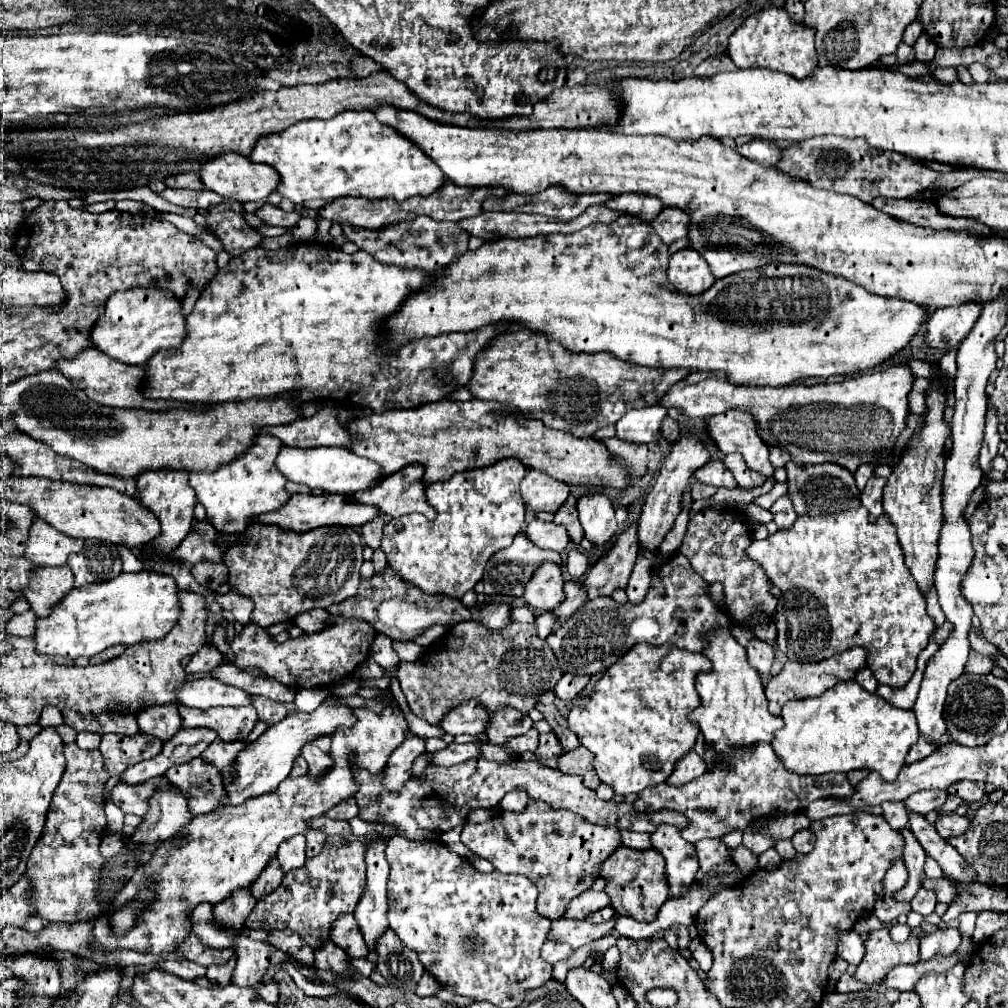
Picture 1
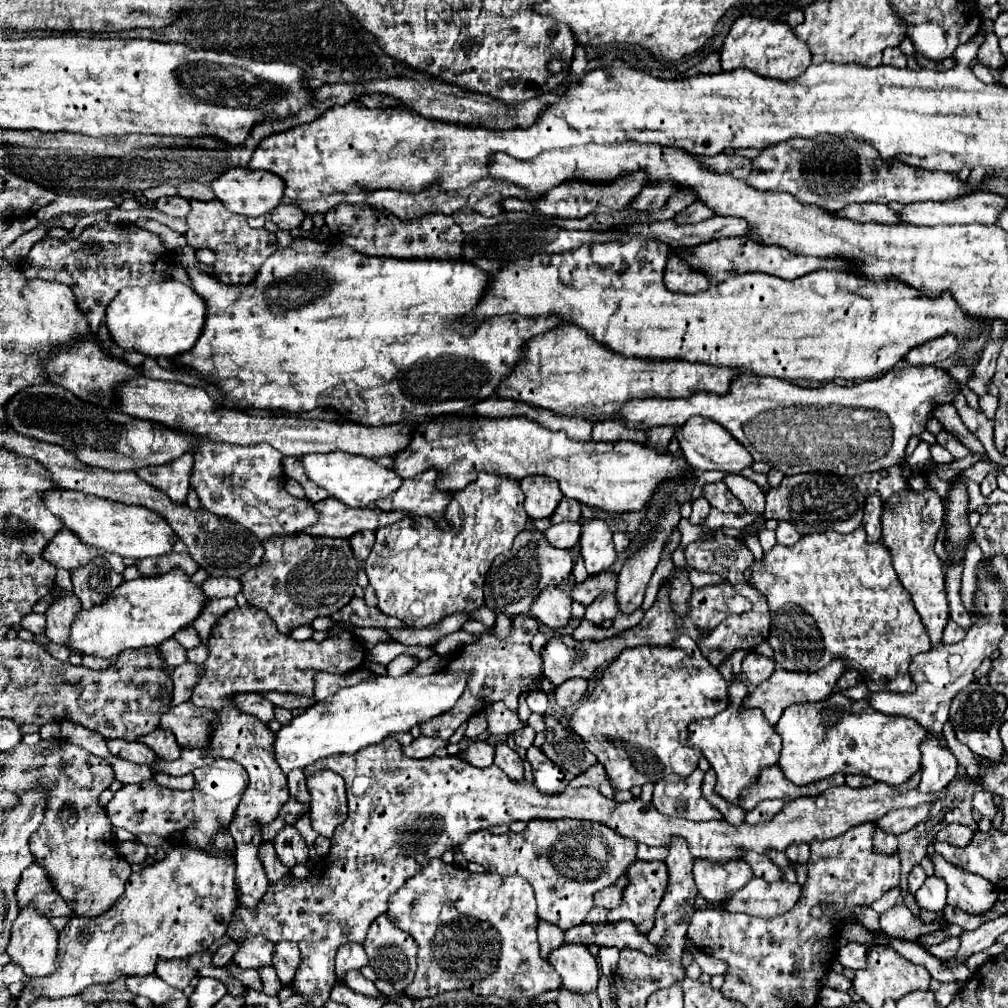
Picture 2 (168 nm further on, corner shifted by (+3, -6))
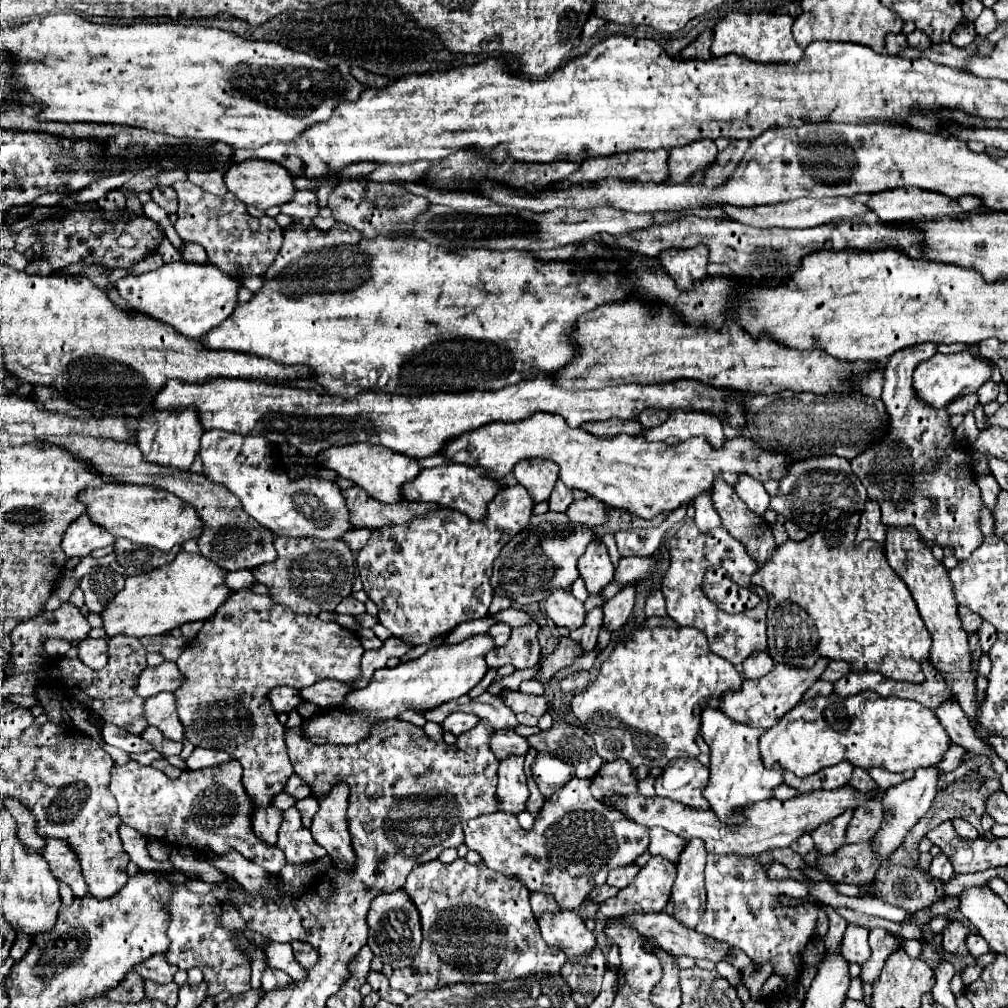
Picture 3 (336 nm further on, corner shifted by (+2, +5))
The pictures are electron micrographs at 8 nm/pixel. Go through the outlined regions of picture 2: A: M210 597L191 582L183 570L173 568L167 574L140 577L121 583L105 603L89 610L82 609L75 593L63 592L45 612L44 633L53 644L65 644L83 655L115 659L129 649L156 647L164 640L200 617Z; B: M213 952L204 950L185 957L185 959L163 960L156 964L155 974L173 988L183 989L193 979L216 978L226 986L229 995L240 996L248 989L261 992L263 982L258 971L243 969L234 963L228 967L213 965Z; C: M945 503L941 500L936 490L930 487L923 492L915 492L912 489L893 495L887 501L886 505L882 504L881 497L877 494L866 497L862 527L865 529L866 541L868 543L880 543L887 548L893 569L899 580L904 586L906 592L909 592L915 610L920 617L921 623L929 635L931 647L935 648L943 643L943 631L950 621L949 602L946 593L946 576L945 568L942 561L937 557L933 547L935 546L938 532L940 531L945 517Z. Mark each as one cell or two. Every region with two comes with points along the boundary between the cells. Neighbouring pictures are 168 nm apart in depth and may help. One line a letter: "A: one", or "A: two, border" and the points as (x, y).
A: two, border (81, 608), (70, 626), (68, 644)
B: two, border (228, 967), (228, 970), (247, 989)
C: two, border (884, 505), (881, 514), (881, 541)

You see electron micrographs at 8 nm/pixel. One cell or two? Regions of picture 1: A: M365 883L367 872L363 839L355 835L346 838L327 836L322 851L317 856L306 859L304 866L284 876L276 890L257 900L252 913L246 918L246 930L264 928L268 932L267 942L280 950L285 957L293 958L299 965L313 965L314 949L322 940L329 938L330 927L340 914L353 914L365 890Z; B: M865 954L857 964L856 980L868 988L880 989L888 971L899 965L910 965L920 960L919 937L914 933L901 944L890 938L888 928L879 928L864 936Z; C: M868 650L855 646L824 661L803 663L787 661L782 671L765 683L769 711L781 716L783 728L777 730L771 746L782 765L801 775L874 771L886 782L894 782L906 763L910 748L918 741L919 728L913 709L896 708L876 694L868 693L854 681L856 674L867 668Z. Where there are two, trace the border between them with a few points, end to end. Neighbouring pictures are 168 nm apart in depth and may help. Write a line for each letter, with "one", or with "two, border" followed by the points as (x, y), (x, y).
A: two, border (267, 930), (283, 926), (287, 927), (297, 933), (313, 949)
B: one
C: two, border (853, 680), (839, 680), (819, 695), (790, 700), (781, 709), (779, 715)

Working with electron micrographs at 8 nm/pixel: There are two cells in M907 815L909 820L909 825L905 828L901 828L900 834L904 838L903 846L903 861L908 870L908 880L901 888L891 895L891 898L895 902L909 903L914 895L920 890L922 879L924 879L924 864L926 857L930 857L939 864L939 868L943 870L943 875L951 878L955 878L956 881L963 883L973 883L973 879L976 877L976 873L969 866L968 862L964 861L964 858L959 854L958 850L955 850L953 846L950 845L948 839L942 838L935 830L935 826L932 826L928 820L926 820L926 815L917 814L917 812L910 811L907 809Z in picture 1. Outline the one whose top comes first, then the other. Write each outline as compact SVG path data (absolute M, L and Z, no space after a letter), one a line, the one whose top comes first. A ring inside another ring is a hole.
M907 809L909 820L909 829L917 838L927 857L930 857L939 864L939 868L943 870L943 875L955 878L956 881L963 883L973 883L976 873L969 866L968 862L950 845L948 839L942 838L932 826L926 815L917 814L917 812Z
M908 826L899 831L904 838L903 861L908 870L908 880L901 890L897 890L891 895L891 898L895 902L909 903L921 888L922 879L925 876L924 864L927 855Z

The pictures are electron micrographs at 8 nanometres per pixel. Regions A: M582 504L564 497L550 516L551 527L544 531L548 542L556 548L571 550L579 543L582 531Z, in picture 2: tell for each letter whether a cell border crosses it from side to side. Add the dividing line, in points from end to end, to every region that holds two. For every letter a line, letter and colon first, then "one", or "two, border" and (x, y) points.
A: two, border (580, 521), (564, 520), (552, 523)

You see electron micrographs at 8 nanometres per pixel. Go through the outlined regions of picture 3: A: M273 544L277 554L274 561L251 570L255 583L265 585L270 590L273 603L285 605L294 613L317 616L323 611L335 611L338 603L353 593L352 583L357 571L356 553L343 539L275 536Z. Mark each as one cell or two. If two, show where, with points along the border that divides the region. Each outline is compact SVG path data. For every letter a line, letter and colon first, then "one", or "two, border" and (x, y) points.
A: one

